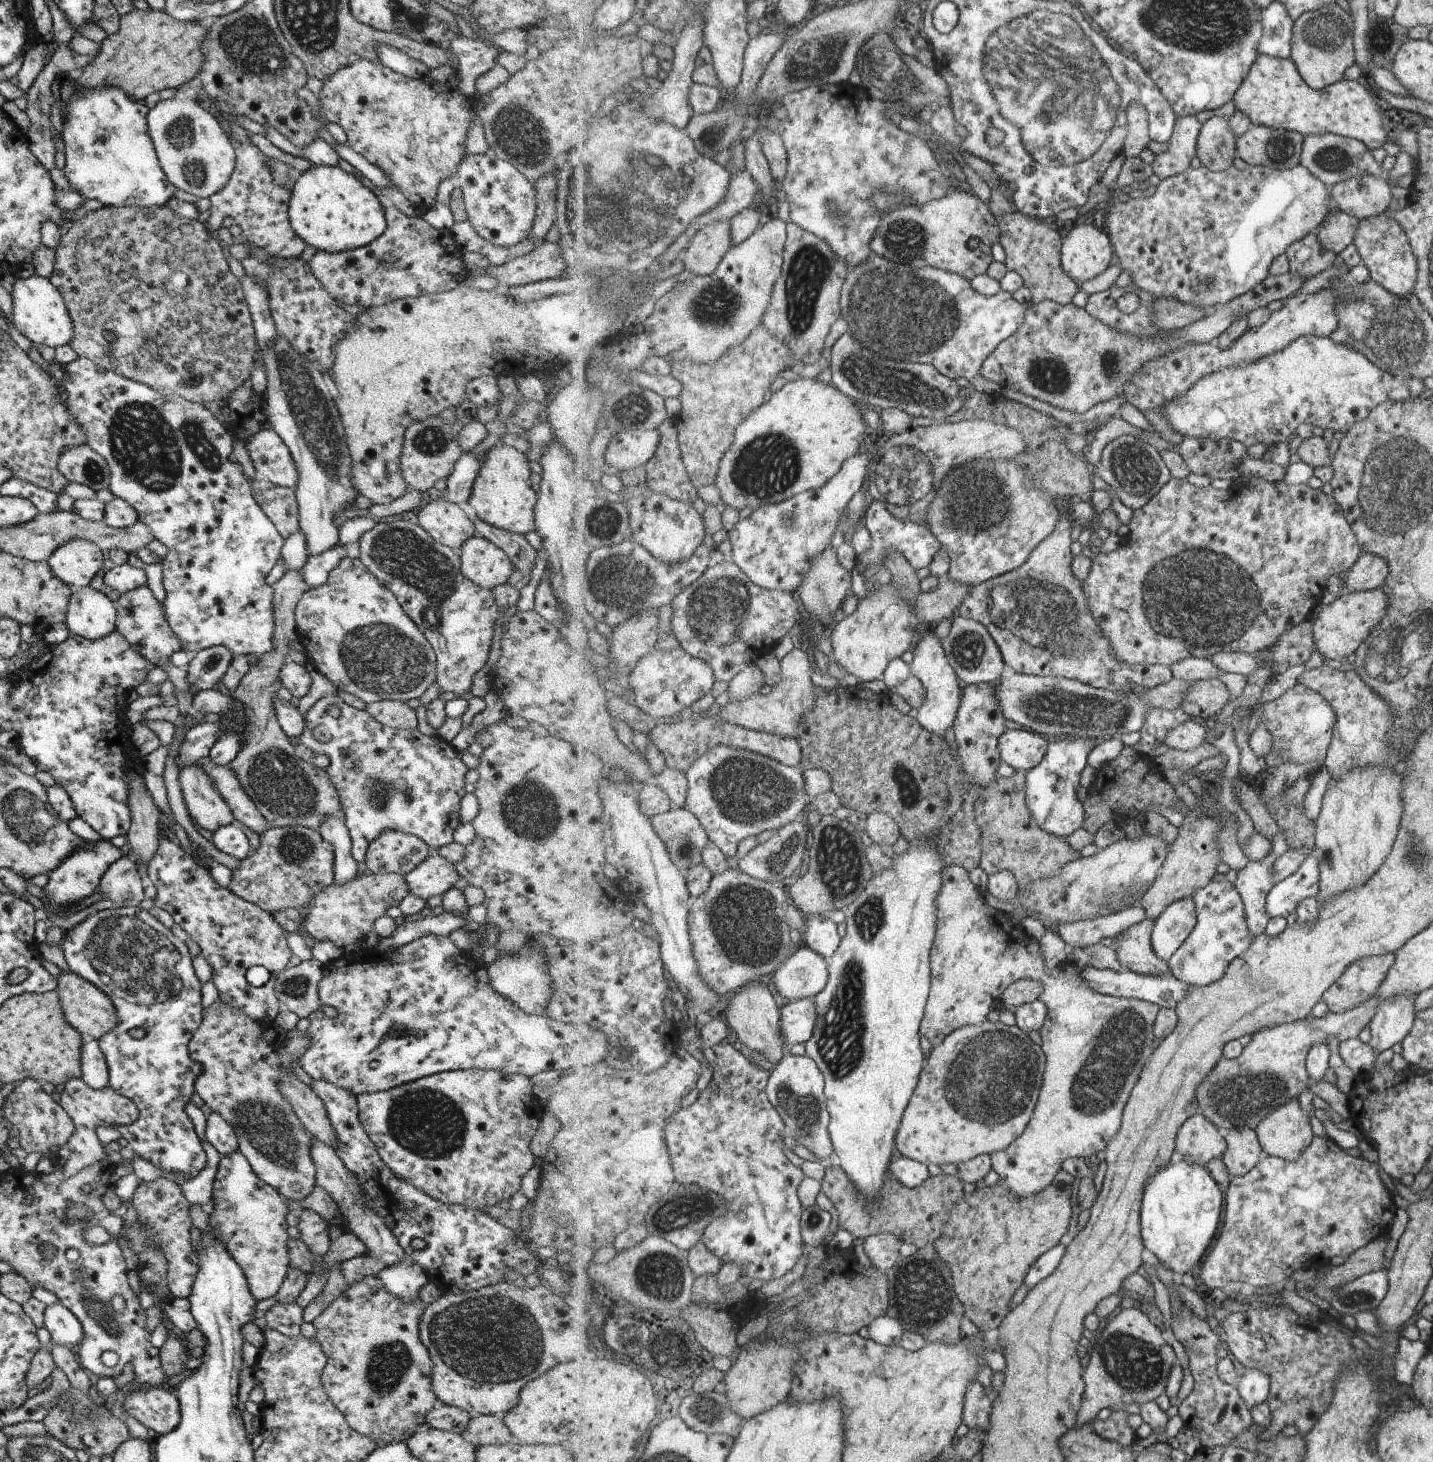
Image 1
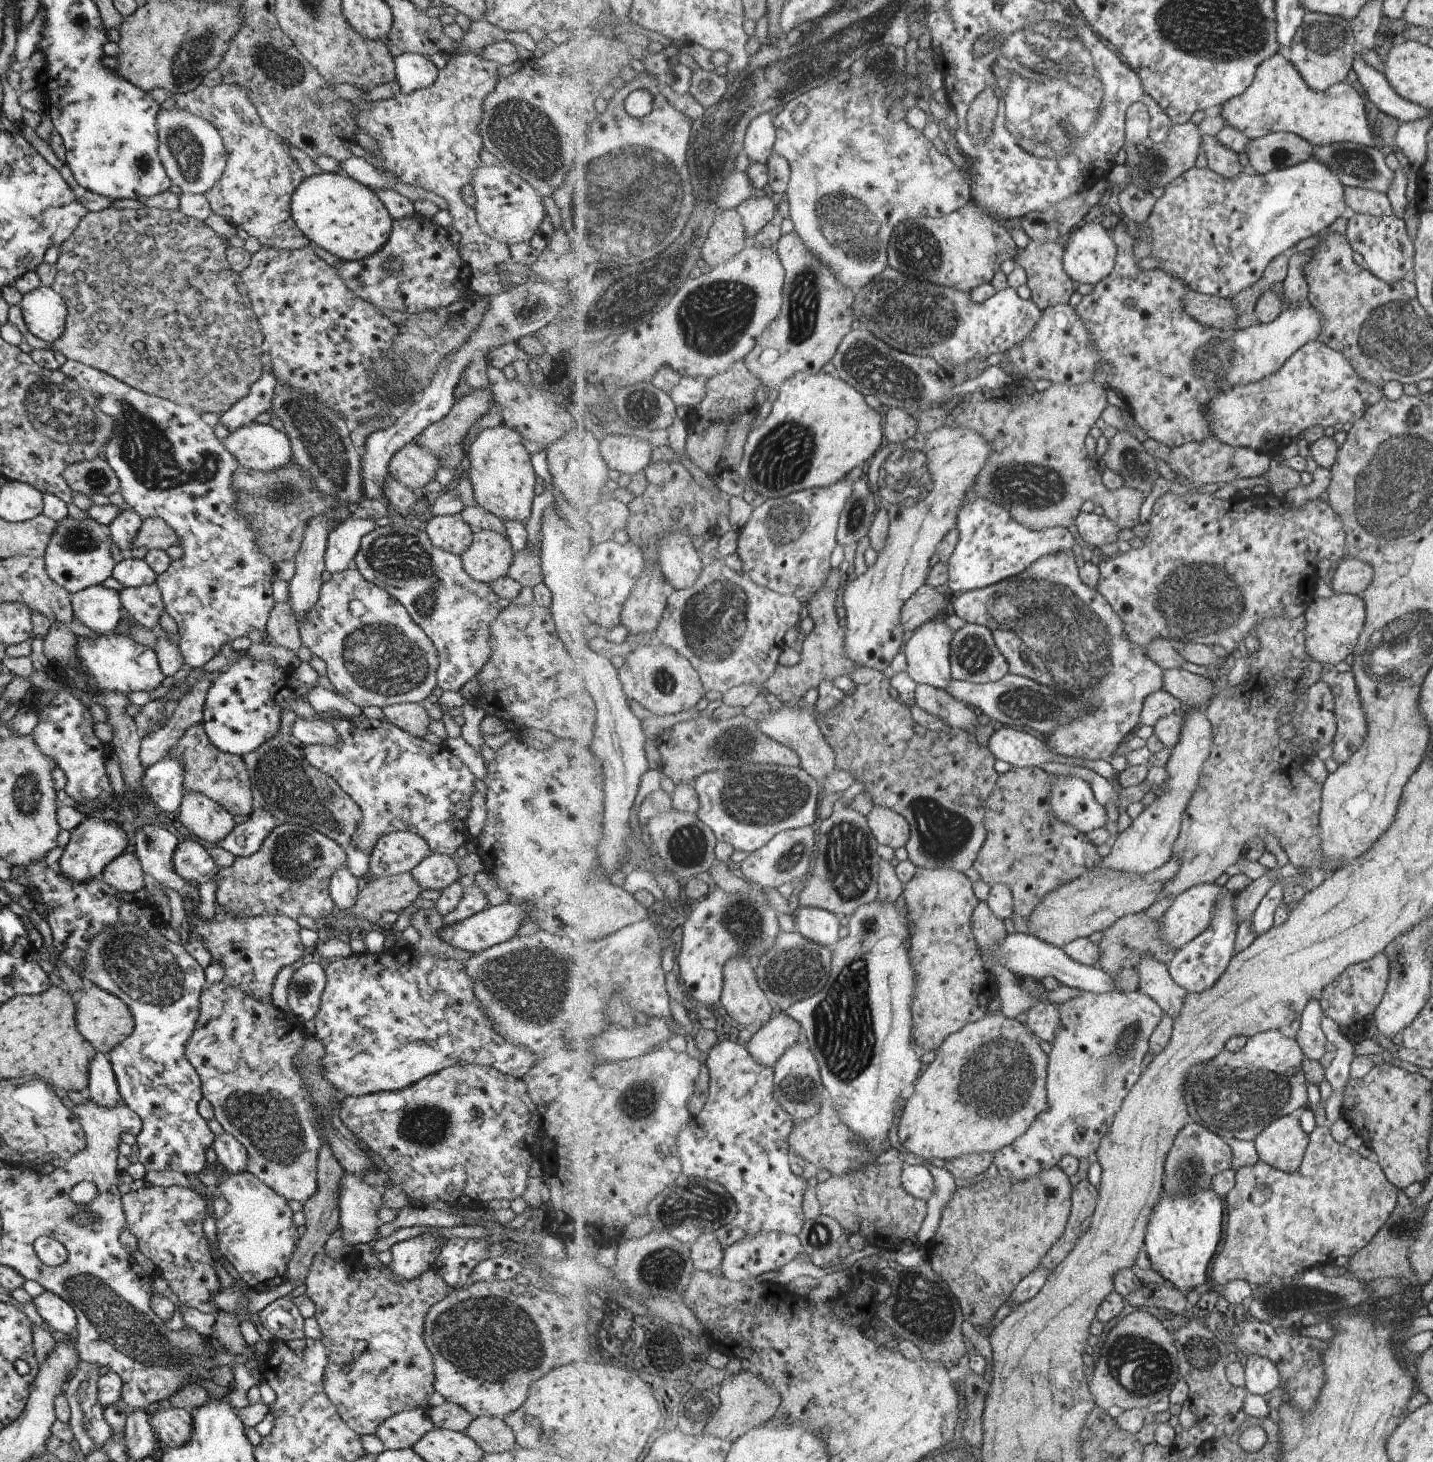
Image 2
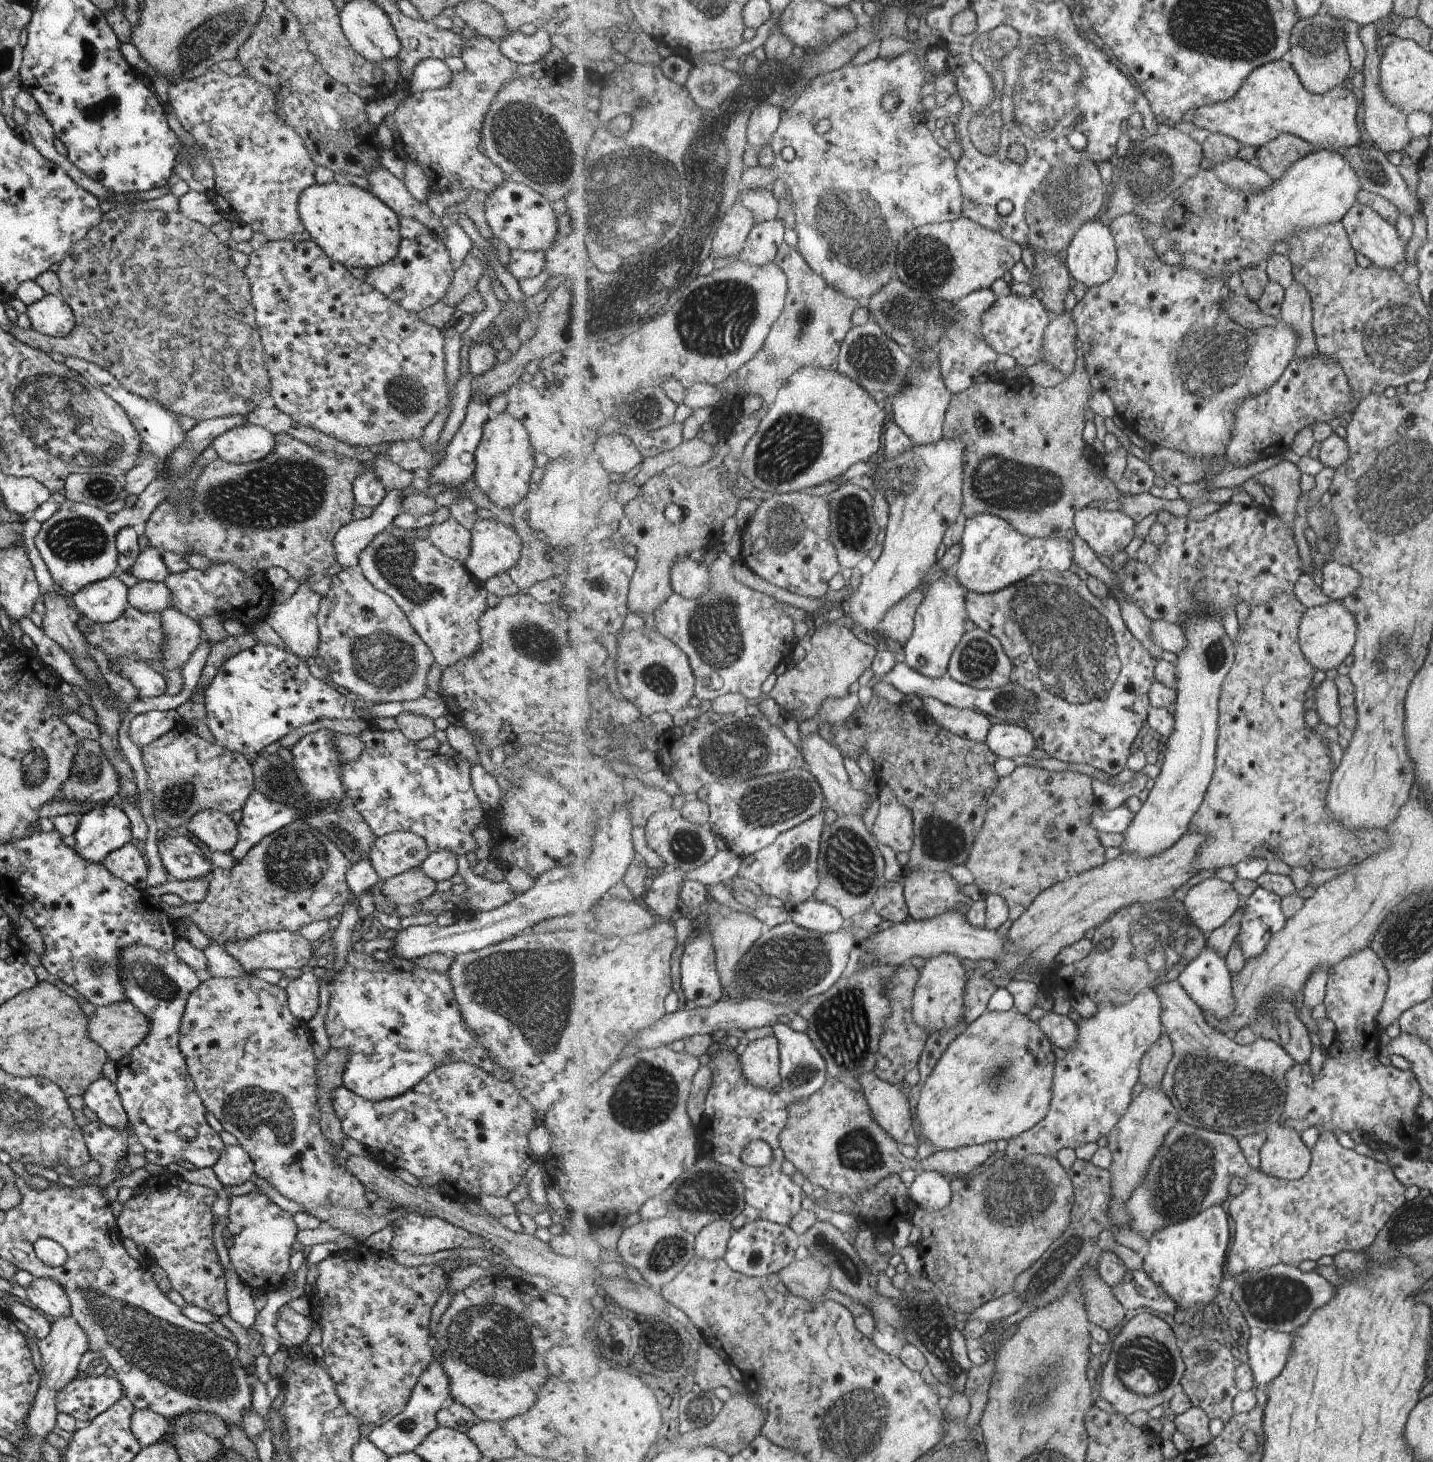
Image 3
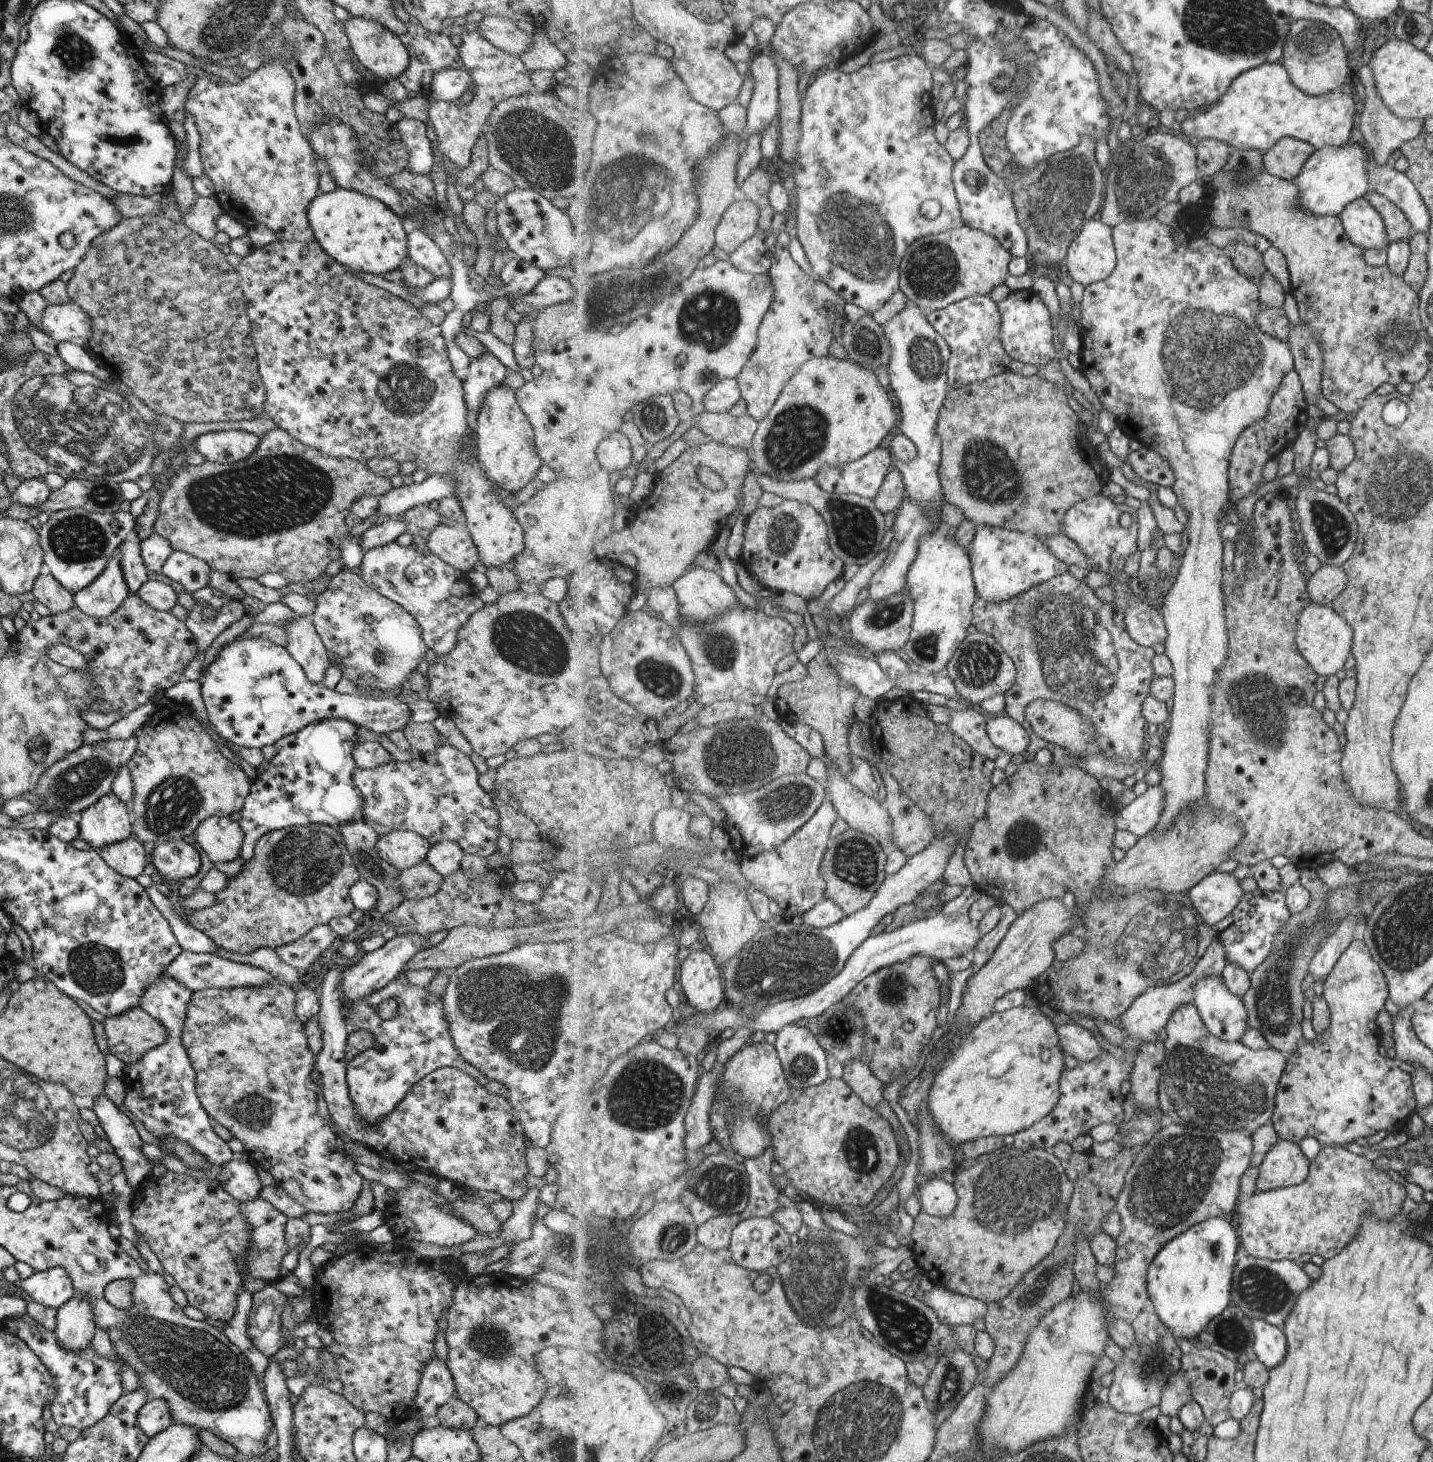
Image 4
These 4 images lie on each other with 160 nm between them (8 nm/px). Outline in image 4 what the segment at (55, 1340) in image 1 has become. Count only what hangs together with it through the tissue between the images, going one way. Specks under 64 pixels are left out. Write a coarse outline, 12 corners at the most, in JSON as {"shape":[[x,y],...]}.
{"shape":[[60,1266],[20,1281],[27,1298],[55,1310],[74,1291]]}

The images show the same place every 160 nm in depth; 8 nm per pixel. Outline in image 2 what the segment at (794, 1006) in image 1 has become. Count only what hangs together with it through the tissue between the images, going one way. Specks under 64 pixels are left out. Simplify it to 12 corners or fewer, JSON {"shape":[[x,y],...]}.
{"shape":[[782,1010],[753,1033],[746,1048],[774,1068],[803,1026]]}

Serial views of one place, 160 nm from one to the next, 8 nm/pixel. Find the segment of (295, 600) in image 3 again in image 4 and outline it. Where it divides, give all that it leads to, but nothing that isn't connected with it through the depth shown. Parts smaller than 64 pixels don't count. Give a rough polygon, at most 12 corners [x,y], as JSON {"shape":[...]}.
{"shape":[[311,619],[282,627],[284,647],[309,682],[320,683],[330,664]]}

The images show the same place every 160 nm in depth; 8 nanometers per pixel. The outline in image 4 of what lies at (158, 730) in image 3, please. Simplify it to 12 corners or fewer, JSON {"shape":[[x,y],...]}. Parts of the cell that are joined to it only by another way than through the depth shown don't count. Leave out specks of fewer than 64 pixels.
{"shape":[[136,740],[82,744],[50,764],[31,813],[75,818],[107,795]]}

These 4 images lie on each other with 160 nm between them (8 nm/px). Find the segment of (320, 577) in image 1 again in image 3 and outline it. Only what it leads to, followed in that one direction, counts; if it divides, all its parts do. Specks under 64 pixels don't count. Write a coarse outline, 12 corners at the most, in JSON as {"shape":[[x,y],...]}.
{"shape":[[390,489],[363,520],[337,530],[332,548],[342,569],[358,565],[359,552],[389,529],[401,512],[401,492]]}

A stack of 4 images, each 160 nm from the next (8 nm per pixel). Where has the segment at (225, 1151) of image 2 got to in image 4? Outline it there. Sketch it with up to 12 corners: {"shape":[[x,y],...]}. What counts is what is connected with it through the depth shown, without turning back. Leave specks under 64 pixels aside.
{"shape":[[237,1155],[219,1166],[216,1178],[239,1203],[259,1198],[255,1170]]}

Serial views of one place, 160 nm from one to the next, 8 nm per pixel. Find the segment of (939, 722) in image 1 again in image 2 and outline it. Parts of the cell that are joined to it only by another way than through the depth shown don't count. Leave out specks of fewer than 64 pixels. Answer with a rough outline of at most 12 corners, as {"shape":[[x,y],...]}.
{"shape":[[944,615],[910,635],[904,654],[917,684],[953,682],[955,631]]}

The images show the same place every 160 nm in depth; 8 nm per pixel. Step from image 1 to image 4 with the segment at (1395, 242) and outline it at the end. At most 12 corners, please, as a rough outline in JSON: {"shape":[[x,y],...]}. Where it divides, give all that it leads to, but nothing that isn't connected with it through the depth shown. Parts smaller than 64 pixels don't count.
{"shape":[[1367,197],[1350,202],[1340,217],[1364,249],[1389,247],[1384,220]]}

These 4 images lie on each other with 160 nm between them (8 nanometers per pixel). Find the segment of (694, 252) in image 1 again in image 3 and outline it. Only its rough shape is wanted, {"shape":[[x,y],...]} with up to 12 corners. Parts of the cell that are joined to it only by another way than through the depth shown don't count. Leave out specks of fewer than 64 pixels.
{"shape":[[737,201],[715,234],[718,260],[737,256],[755,218]]}

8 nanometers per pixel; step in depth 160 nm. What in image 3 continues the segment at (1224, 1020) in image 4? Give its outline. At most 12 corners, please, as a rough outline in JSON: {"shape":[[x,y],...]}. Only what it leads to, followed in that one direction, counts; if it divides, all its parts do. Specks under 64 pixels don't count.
{"shape":[[1205,946],[1177,980],[1219,1020],[1235,1012],[1226,958]]}

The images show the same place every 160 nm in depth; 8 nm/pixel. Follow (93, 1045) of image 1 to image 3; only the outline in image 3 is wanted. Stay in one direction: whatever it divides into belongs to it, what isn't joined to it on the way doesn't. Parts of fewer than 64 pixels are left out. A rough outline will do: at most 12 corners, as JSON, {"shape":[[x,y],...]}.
{"shape":[[100,1075],[81,1096],[105,1126],[128,1120],[115,1084]]}

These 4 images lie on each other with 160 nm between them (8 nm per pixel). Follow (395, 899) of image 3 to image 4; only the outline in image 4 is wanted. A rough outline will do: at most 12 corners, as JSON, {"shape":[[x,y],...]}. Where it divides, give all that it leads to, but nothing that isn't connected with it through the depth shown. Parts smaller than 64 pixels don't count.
{"shape":[[424,860],[398,874],[405,899],[435,894],[443,877]]}

